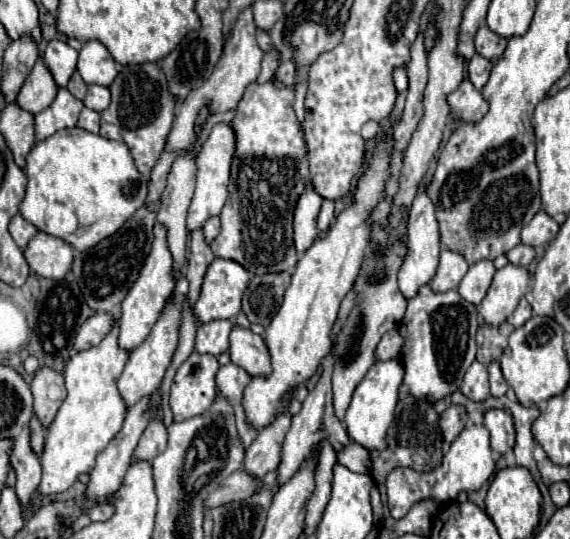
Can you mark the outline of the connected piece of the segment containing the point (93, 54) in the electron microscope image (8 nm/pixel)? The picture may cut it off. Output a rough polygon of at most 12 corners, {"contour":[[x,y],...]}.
{"contour":[[95,39],[79,51],[77,71],[87,85],[109,87],[117,65]]}

